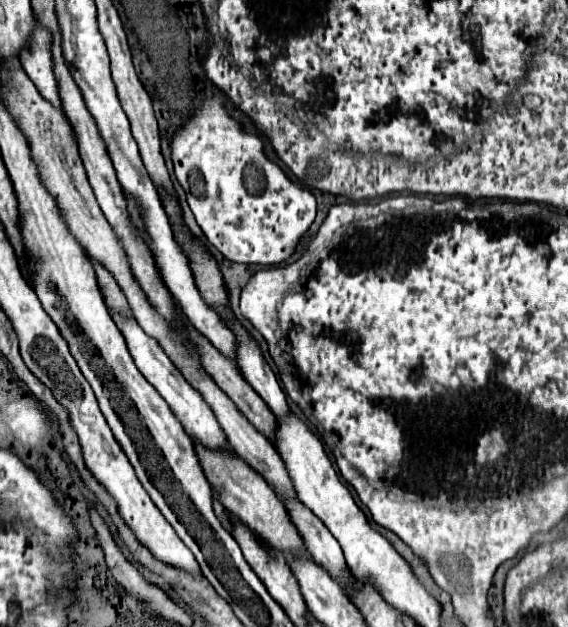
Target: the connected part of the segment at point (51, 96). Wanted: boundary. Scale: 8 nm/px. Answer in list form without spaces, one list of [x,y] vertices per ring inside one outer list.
[[[35,24],[33,36],[31,36],[31,46],[29,46],[29,50],[25,50],[21,54],[21,64],[27,72],[27,76],[37,86],[37,90],[41,92],[41,96],[47,98],[53,106],[61,108],[59,88],[57,88],[57,80],[53,76],[53,58],[51,58],[49,46],[51,46],[51,34],[41,24]]]

